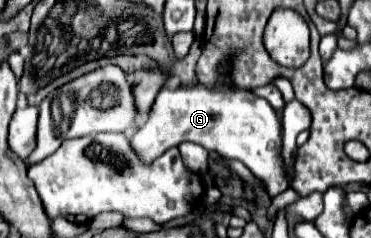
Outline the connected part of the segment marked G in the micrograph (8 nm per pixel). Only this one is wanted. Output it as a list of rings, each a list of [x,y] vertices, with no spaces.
[[[227,64],[221,66],[219,80],[213,86],[197,82],[193,86],[163,88],[155,98],[147,124],[131,138],[131,146],[141,160],[151,162],[181,142],[197,142],[223,158],[241,160],[257,178],[265,180],[269,198],[275,198],[287,186],[281,158],[281,120],[267,100],[255,96],[251,90],[235,88],[229,82],[229,72]]]

